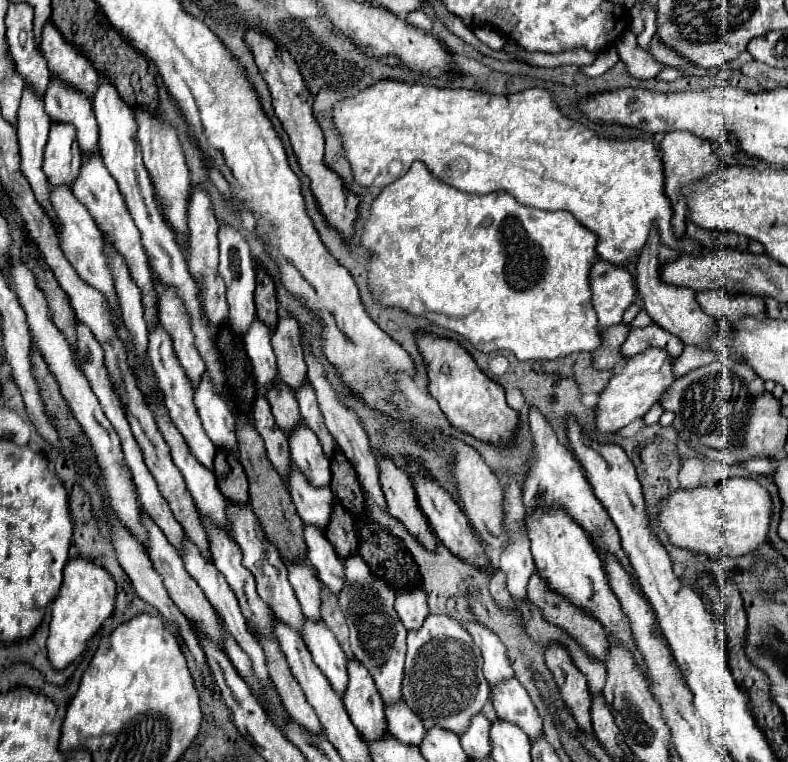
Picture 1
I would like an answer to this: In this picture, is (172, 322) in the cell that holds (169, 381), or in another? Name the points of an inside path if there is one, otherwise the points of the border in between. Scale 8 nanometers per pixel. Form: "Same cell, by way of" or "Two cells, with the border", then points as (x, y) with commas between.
Two cells, with the border (159, 324), (168, 333), (169, 340), (172, 340), (173, 352), (176, 353), (177, 360), (180, 362), (181, 368), (184, 369), (192, 389), (195, 390)

